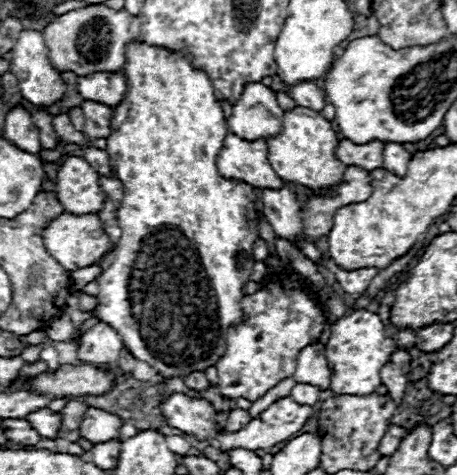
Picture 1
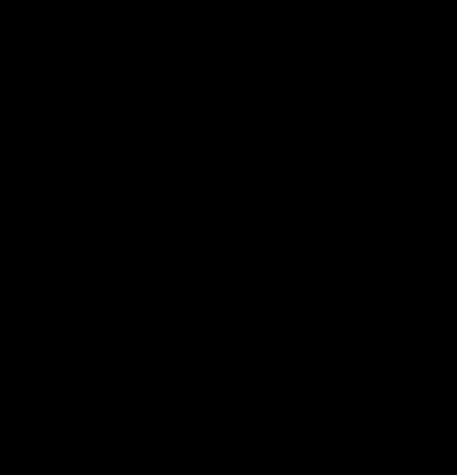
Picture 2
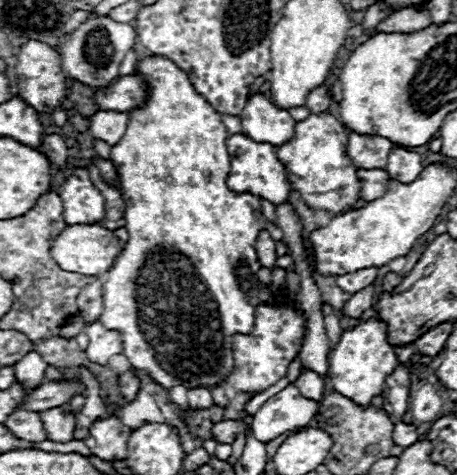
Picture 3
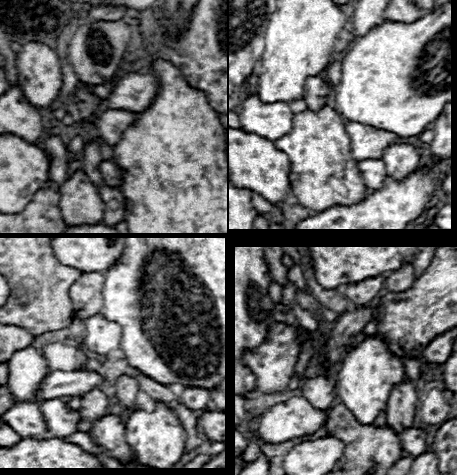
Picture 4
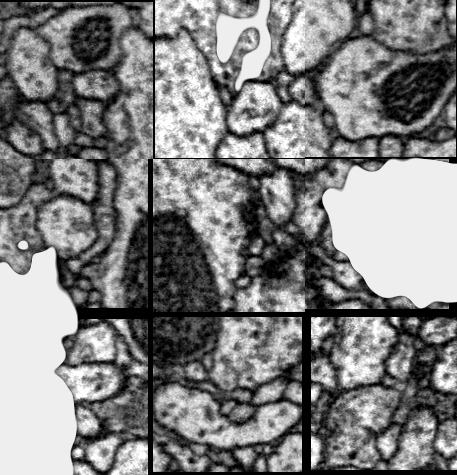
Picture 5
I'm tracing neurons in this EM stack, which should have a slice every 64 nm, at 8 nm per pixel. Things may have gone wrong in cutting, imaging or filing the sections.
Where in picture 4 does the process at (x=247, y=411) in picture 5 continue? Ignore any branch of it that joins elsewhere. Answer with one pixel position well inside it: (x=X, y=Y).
(x=219, y=427)

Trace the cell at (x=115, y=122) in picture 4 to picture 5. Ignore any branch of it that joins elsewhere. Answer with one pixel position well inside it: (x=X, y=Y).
(x=92, y=112)

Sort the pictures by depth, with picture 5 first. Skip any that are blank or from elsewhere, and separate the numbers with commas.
5, 1, 3, 4

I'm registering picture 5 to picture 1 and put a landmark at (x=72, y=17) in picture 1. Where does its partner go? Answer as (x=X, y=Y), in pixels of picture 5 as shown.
(x=72, y=18)

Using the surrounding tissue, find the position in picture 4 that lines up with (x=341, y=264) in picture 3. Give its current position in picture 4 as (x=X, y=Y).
(x=347, y=273)

